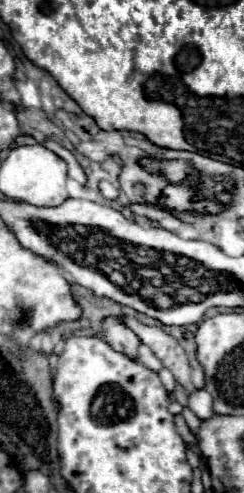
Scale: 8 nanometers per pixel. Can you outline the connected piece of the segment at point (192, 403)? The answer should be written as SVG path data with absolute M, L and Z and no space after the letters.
M197 390L189 396L189 408L193 410L193 414L199 420L209 420L215 412L213 412L213 398L209 398L209 394L205 390Z

